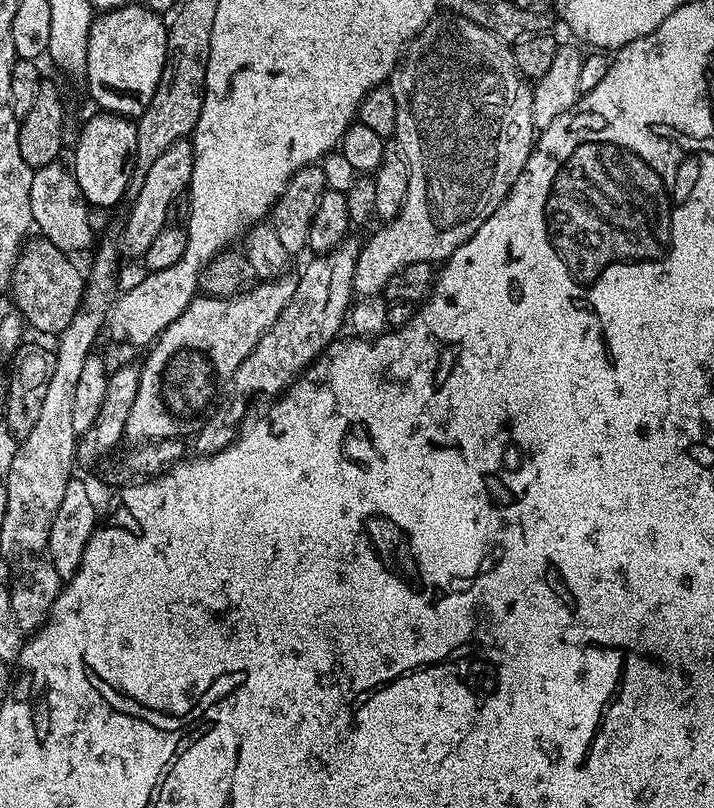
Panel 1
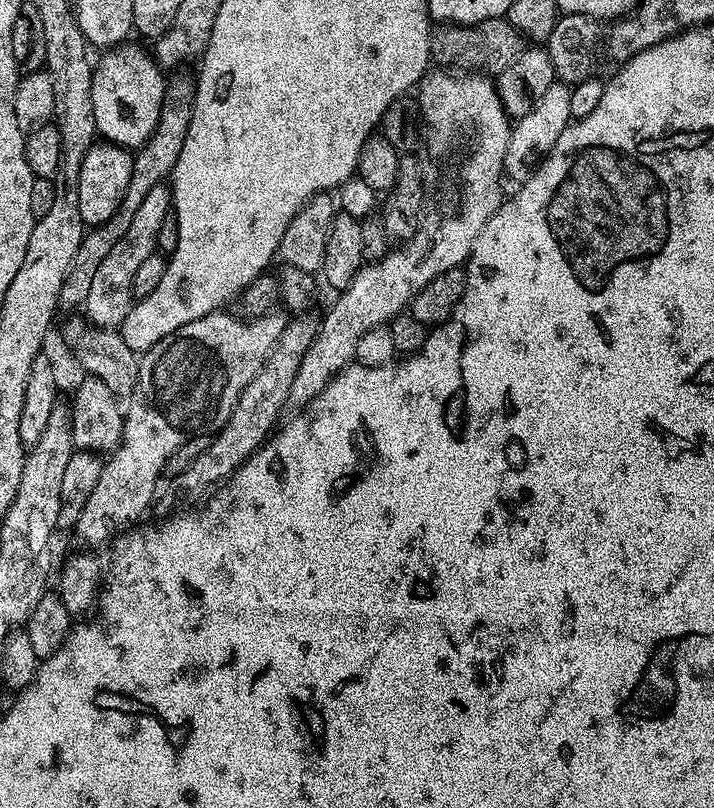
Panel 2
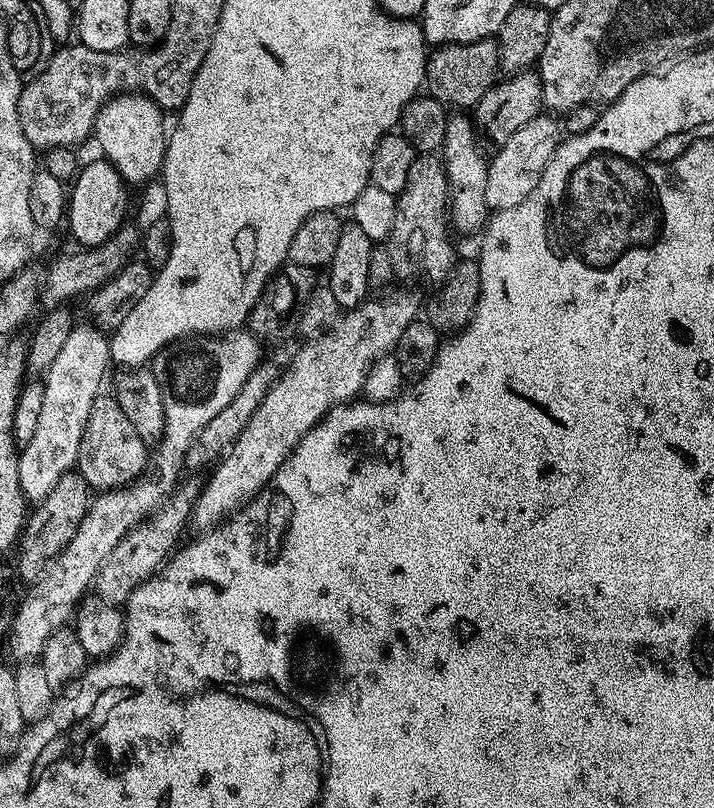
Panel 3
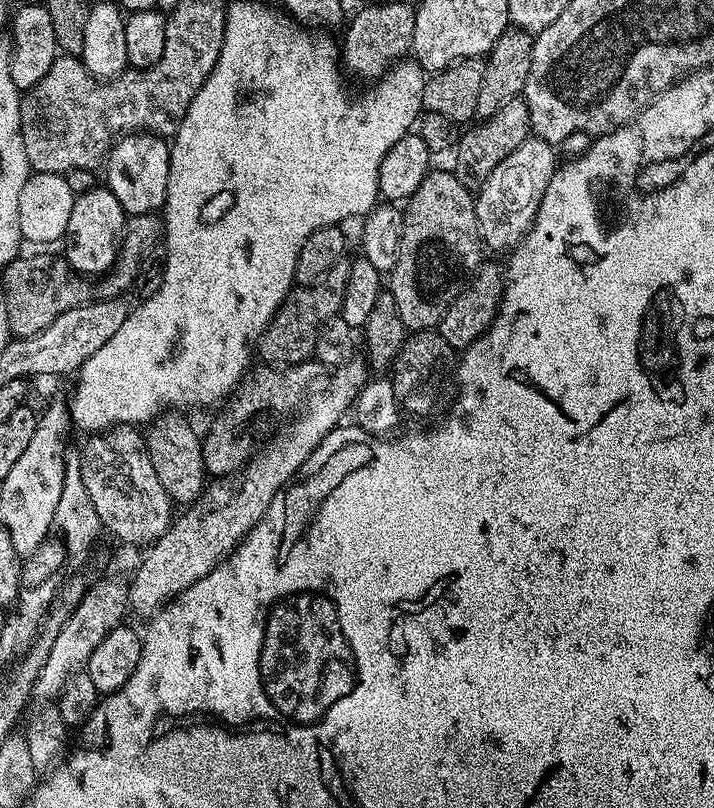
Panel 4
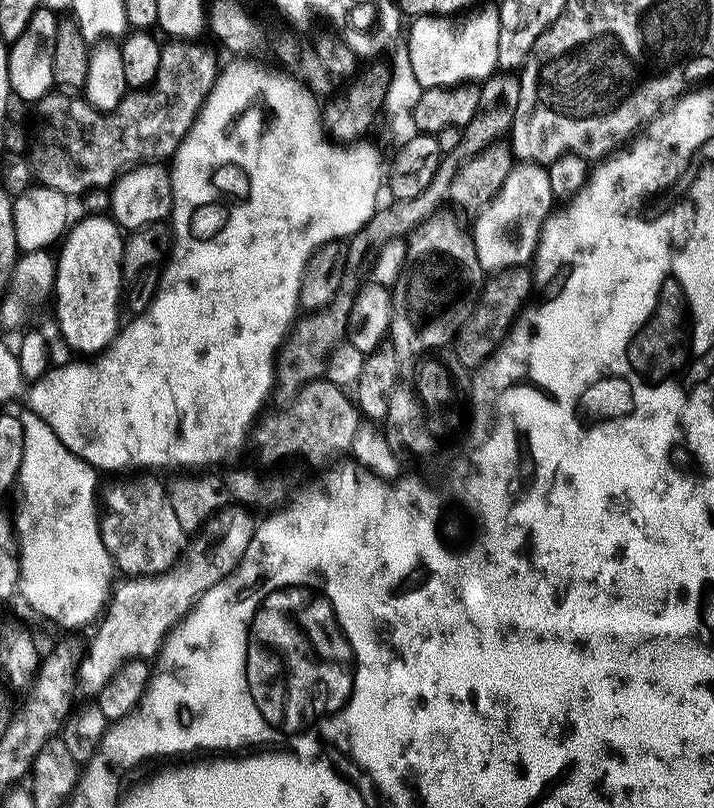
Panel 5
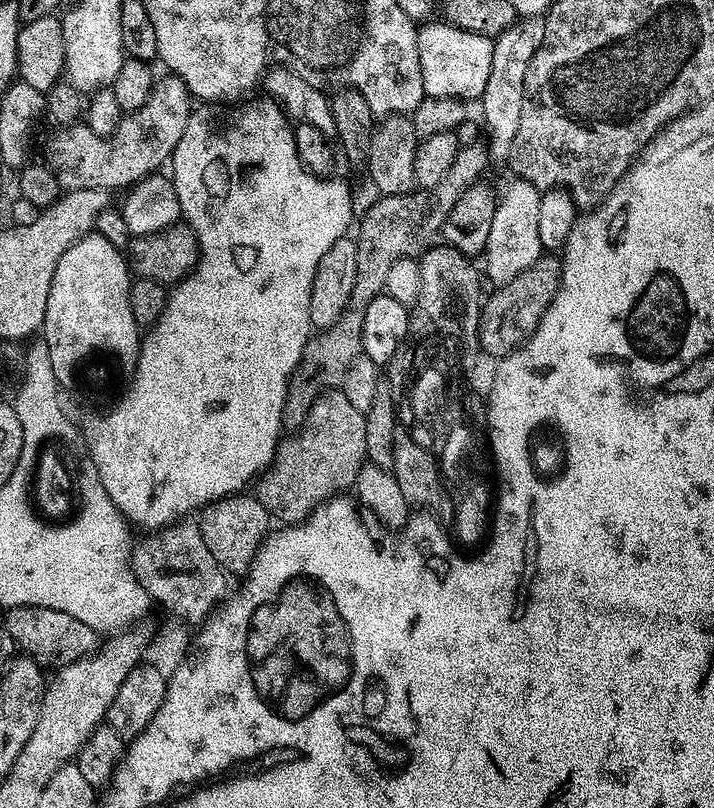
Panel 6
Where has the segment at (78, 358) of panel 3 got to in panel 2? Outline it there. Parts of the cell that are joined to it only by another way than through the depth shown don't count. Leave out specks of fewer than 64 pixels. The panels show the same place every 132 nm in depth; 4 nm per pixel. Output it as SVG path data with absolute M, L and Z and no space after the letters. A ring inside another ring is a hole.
M160 183L142 198L142 206L138 206L134 218L130 218L130 226L126 226L126 234L114 242L110 254L102 258L102 266L94 274L94 283L90 285L90 294L82 305L83 311L88 311L88 316L97 328L115 329L123 324L129 308L134 303L133 284L138 266L146 259L153 259L157 251L156 239L162 222L172 212L172 189L167 183Z

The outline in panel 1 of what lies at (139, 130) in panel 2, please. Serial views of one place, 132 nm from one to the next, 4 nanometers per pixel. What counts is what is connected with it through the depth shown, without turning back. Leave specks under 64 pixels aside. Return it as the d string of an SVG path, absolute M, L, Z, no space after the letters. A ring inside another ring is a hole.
M130 2L121 8L99 13L90 26L90 42L88 43L88 92L97 105L97 109L115 112L118 116L138 118L150 106L150 98L154 98L154 90L158 90L158 78L162 78L162 70L168 53L168 29L164 24L165 17L158 12L151 12L143 3Z

